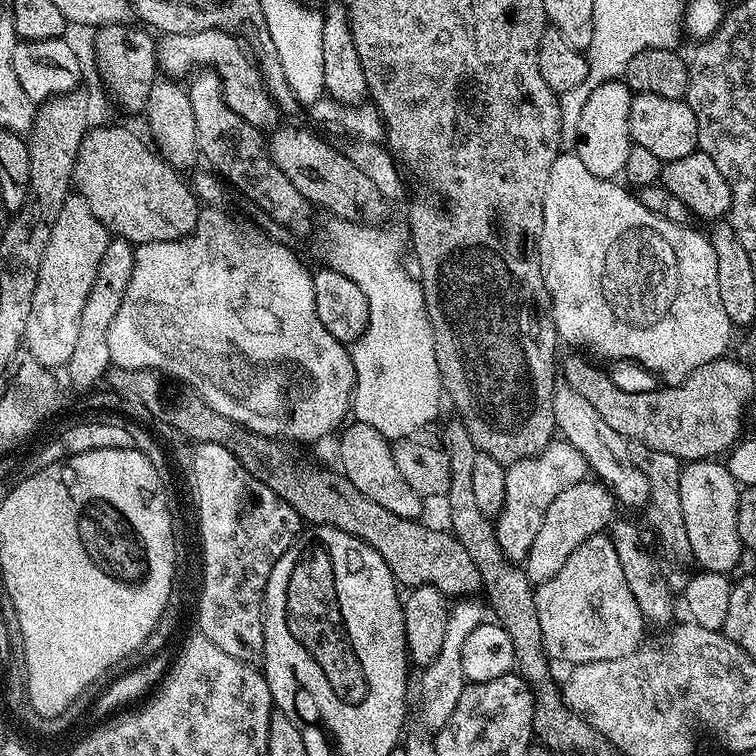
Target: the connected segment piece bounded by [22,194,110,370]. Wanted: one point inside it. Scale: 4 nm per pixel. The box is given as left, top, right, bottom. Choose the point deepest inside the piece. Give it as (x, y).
(68, 266)

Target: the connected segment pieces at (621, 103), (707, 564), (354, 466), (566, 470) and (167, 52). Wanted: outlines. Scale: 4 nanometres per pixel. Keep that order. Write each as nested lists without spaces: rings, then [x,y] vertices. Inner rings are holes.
[[[601,81],[586,100],[578,122],[579,134],[574,152],[581,158],[586,170],[595,177],[617,179],[624,171],[627,155],[633,146],[629,134],[632,97],[631,89],[623,81]]]
[[[715,459],[685,463],[680,469],[680,493],[682,518],[686,518],[686,535],[690,537],[693,561],[703,571],[731,574],[740,564],[742,545],[738,538],[741,489],[730,470]]]
[[[359,422],[349,423],[339,436],[340,465],[338,468],[350,483],[358,486],[358,490],[362,490],[366,498],[378,502],[382,510],[390,510],[398,514],[398,518],[416,520],[423,517],[420,515],[424,512],[425,501],[414,490],[410,490],[410,486],[406,486],[404,479],[398,474],[398,466],[394,466],[394,454],[390,441],[382,434],[378,434],[374,426],[366,426]]]
[[[556,438],[556,441],[545,443],[542,451],[535,456],[528,456],[525,460],[519,460],[506,468],[506,498],[502,510],[494,518],[494,527],[498,546],[504,551],[505,557],[512,562],[522,562],[528,556],[530,546],[534,546],[534,538],[538,535],[538,526],[542,526],[542,518],[546,518],[546,510],[550,510],[550,502],[566,490],[566,486],[574,486],[578,481],[589,475],[590,469],[586,458],[574,450],[568,441],[563,438]]]
[[[209,26],[206,30],[191,32],[188,36],[161,35],[156,41],[156,63],[159,71],[168,78],[187,77],[197,66],[211,68],[224,81],[224,100],[230,106],[230,110],[246,118],[246,122],[250,122],[255,128],[275,129],[278,124],[276,119],[281,119],[282,113],[277,108],[276,101],[260,78],[260,69],[250,59],[249,53],[245,51],[240,41],[220,28]]]

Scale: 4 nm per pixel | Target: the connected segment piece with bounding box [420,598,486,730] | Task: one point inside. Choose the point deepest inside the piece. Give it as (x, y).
(441, 684)

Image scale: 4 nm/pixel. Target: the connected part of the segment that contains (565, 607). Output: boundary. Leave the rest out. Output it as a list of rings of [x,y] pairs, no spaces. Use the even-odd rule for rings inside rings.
[[[611,535],[586,538],[566,558],[566,566],[550,582],[535,585],[534,591],[538,626],[542,628],[544,653],[549,661],[565,660],[568,666],[575,666],[626,658],[626,654],[634,654],[645,643],[646,621],[638,602],[634,602],[634,594],[630,594]]]

